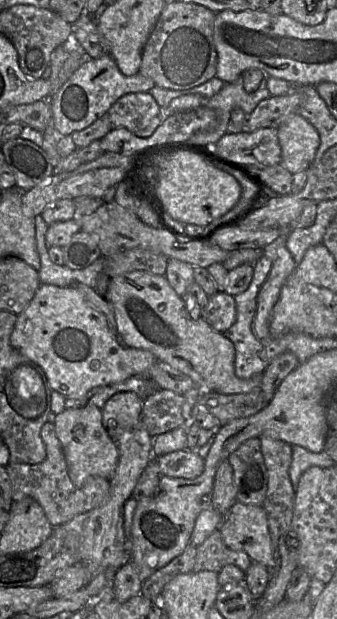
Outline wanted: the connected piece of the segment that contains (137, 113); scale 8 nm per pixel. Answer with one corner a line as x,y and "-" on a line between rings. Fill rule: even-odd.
150,92
127,93
87,128
71,134
77,148
88,146
115,128
126,128
139,137
151,136
166,117

